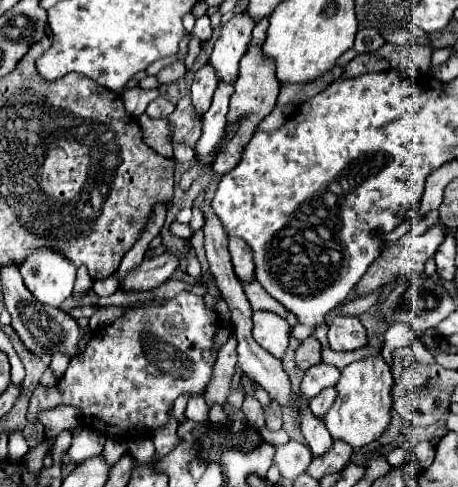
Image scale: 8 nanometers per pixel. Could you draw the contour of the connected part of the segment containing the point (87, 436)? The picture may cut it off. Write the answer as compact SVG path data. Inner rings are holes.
M75 428L73 430L73 442L71 442L71 448L69 448L69 456L75 464L87 460L87 458L95 458L101 454L103 450L103 444L105 444L105 436L95 432L93 428Z

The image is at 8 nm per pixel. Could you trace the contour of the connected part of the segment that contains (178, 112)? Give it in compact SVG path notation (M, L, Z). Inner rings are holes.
M183 96L177 102L175 112L169 116L169 122L173 126L173 142L185 142L189 146L195 146L195 140L199 138L201 118L193 116L191 112L191 98Z

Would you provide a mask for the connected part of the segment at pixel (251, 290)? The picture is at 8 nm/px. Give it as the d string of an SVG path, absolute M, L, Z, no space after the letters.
M251 282L251 284L245 284L245 292L247 292L247 298L249 298L249 304L253 306L253 310L271 310L275 314L279 314L281 318L285 318L291 326L297 324L297 318L295 314L291 314L283 304L279 304L275 298L271 298L265 288L259 284L259 282Z

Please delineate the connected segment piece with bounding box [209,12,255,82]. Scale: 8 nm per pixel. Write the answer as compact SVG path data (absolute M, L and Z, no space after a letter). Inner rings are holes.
M243 12L237 14L233 20L229 20L223 26L221 38L217 40L213 54L209 58L219 82L237 80L239 60L247 52L247 44L251 42L253 28L255 28L255 24L251 24L251 20L247 20L247 16L243 16Z

